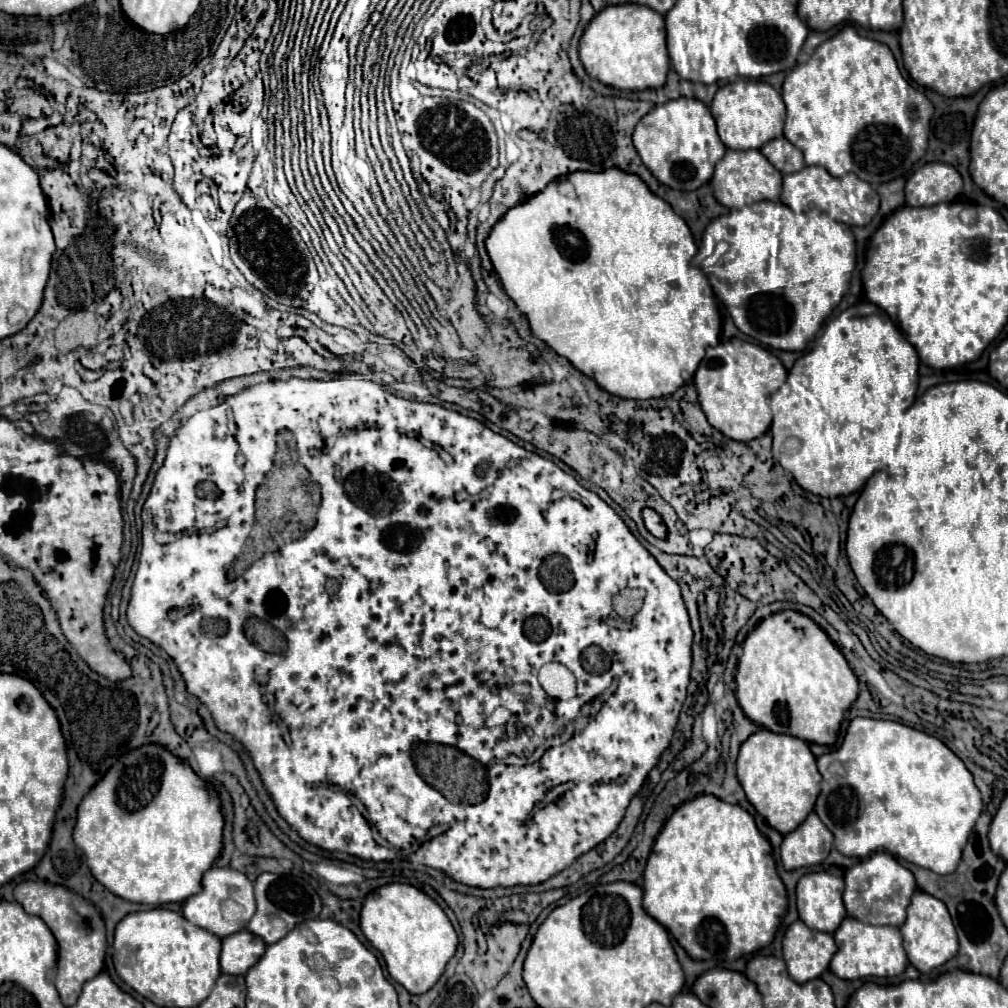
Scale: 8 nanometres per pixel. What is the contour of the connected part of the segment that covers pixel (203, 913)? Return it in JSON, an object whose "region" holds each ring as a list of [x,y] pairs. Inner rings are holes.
{"region":[[[213,867],[203,877],[203,891],[197,895],[191,895],[183,903],[183,915],[185,919],[193,921],[197,927],[209,929],[217,937],[227,937],[231,933],[237,933],[247,927],[249,919],[255,913],[255,899],[253,899],[253,883],[247,879],[247,875],[231,869],[231,867]]]}

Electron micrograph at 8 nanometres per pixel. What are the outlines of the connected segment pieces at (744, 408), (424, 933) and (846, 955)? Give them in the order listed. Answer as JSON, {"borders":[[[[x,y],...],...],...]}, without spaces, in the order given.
{"borders":[[[[729,339],[717,347],[707,349],[707,355],[697,369],[693,383],[709,423],[725,437],[735,441],[751,441],[769,431],[769,395],[781,387],[785,379],[787,371],[783,363],[769,349],[749,341]]],[[[389,883],[371,891],[363,901],[359,925],[371,945],[383,955],[389,975],[409,993],[431,989],[459,943],[451,921],[437,901],[409,883]]],[[[845,917],[839,929],[833,933],[837,943],[837,953],[831,959],[829,969],[841,979],[861,979],[861,977],[895,977],[907,967],[907,957],[903,949],[903,939],[899,927],[867,925],[855,917]]]]}

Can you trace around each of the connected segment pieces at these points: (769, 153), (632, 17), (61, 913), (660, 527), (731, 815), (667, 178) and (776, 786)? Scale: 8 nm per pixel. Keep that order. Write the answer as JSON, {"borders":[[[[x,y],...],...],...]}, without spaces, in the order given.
{"borders":[[[[777,137],[771,139],[769,143],[765,143],[761,147],[761,153],[765,153],[765,157],[771,161],[771,165],[775,169],[779,169],[781,173],[793,173],[805,167],[803,163],[803,153],[791,145],[785,137]]],[[[637,3],[603,7],[579,39],[579,59],[591,77],[615,89],[643,91],[663,87],[669,71],[663,15]]],[[[21,881],[15,891],[15,901],[23,905],[23,909],[31,915],[41,917],[47,927],[53,931],[57,943],[59,943],[59,965],[57,965],[57,977],[55,977],[55,987],[61,995],[61,1001],[65,1007],[71,1007],[85,981],[93,979],[97,973],[103,969],[103,959],[105,959],[105,923],[101,911],[83,899],[79,893],[63,887],[63,885],[53,885],[49,881]]],[[[645,507],[643,509],[643,523],[645,523],[645,527],[647,527],[647,531],[651,533],[651,535],[655,535],[655,537],[665,537],[665,523],[661,521],[661,517],[653,511],[653,509],[649,509],[649,507]]],[[[699,795],[695,799],[689,799],[685,801],[683,805],[679,805],[671,817],[667,819],[667,823],[663,825],[661,833],[657,835],[655,839],[655,845],[653,845],[653,851],[647,859],[647,867],[645,867],[645,873],[643,873],[643,907],[645,911],[657,919],[667,931],[671,931],[671,935],[679,941],[679,945],[689,953],[689,957],[693,959],[727,959],[727,961],[733,961],[737,957],[743,957],[743,955],[751,955],[751,953],[757,953],[759,949],[767,947],[773,937],[775,937],[775,931],[779,927],[779,921],[781,917],[785,915],[787,911],[787,891],[785,891],[785,885],[781,881],[781,877],[777,875],[777,869],[775,869],[775,861],[773,861],[773,855],[771,855],[771,845],[769,841],[759,833],[753,817],[739,805],[731,805],[731,803],[725,803],[723,799],[715,797],[715,795]]],[[[687,97],[655,105],[637,123],[633,133],[633,145],[641,155],[643,163],[663,185],[681,191],[693,191],[707,183],[713,175],[717,161],[725,153],[725,145],[715,131],[715,119],[709,107],[699,99]]],[[[759,729],[741,745],[737,757],[737,779],[757,813],[785,835],[813,811],[817,795],[821,793],[823,777],[807,741],[793,735],[773,733],[769,729]]]]}

